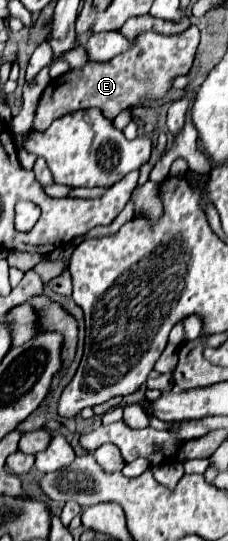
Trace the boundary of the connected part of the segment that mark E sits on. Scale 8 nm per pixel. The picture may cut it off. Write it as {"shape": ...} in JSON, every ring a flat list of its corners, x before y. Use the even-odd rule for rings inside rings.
{"shape":[[189,26,183,34,177,36,145,32,135,40,135,44,129,50,117,54,115,58,107,62,85,64,79,70,69,70,65,76,51,80,49,86,43,90,31,130,45,132,53,120,79,108,99,108,107,120,115,120,117,114,125,110,133,110,137,106,143,106,145,102,161,100,171,90,173,80,177,76,189,74,197,52,197,44,197,26]]}

